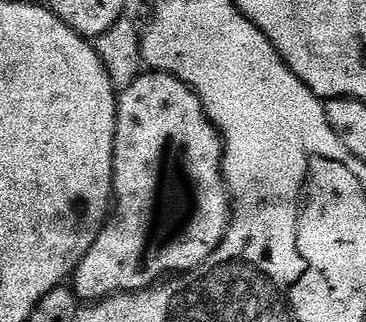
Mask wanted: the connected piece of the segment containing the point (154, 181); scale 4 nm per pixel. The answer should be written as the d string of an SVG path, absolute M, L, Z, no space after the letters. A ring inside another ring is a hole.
M143 71L135 80L122 86L117 97L115 107L115 158L113 159L113 208L109 213L109 220L104 224L102 231L97 235L93 247L81 259L73 274L73 288L76 297L83 303L102 301L104 297L113 297L116 293L136 293L139 289L150 289L152 285L170 278L172 275L186 275L196 269L223 241L227 234L227 225L219 221L206 221L206 213L215 213L219 208L224 208L224 186L221 184L221 160L223 157L223 139L219 136L215 124L207 117L199 97L188 87L184 81L170 77L168 73L158 71Z

